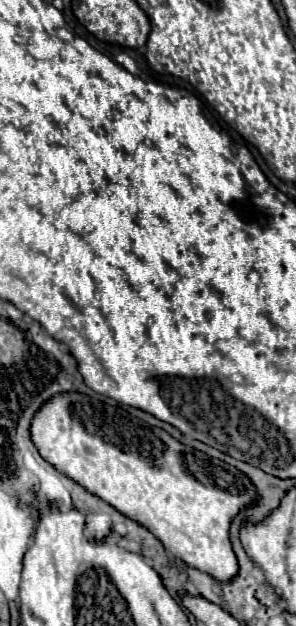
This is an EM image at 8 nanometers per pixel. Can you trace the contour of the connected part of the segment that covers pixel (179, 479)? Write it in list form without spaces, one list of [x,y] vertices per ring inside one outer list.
[[[61,392],[43,402],[39,412],[31,418],[29,432],[39,454],[57,472],[63,472],[123,516],[143,524],[143,528],[147,528],[165,546],[167,554],[173,554],[185,564],[207,572],[217,580],[231,580],[237,574],[239,566],[229,542],[229,524],[245,502],[257,498],[257,492],[251,480],[235,466],[181,444],[161,428],[143,426],[137,416],[127,414],[121,406],[105,404],[81,392]]]

